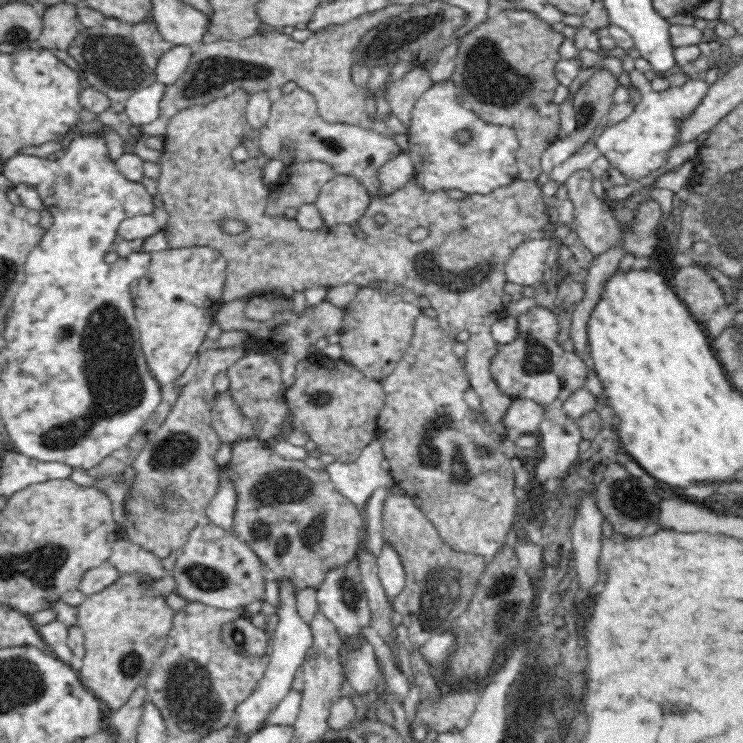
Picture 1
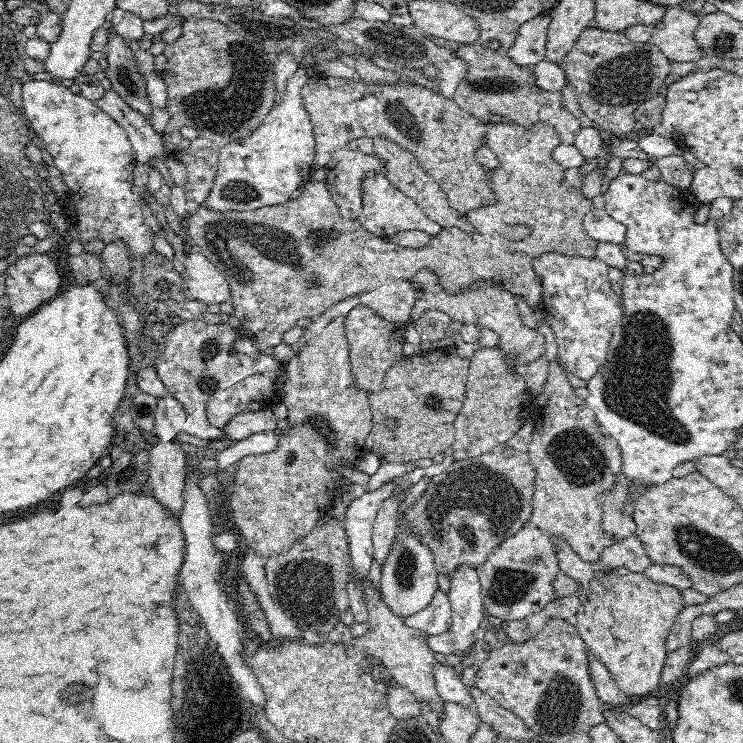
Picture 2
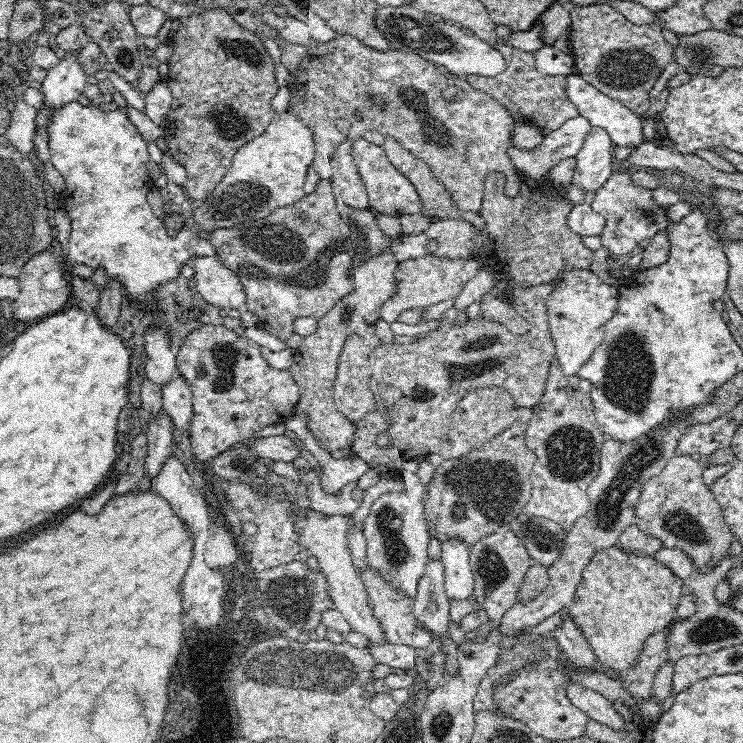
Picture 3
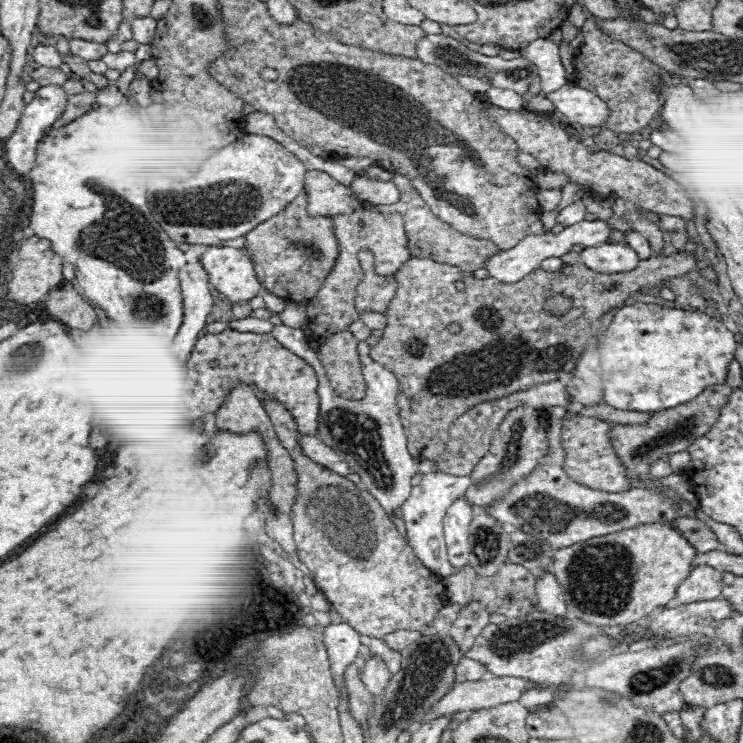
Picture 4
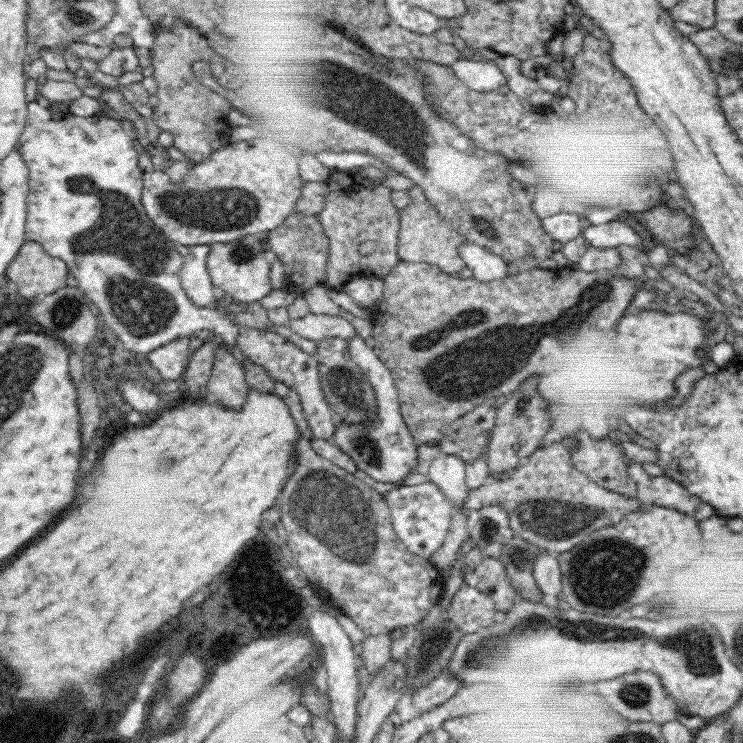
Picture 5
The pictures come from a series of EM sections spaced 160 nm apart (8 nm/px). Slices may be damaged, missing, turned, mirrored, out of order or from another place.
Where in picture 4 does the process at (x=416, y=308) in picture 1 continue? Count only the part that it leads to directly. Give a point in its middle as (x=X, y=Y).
(x=338, y=354)

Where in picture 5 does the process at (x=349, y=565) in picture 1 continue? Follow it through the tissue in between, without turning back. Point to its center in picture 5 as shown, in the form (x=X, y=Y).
(x=385, y=450)

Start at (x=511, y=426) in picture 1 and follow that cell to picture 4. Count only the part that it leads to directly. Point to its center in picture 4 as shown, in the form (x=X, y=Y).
(x=318, y=451)

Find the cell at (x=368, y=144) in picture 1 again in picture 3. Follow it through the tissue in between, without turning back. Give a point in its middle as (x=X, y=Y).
(x=350, y=189)

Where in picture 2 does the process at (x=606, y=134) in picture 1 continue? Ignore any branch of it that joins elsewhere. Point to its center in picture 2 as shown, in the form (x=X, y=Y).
(x=94, y=153)

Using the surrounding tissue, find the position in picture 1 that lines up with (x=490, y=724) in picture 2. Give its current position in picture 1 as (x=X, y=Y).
(x=262, y=719)

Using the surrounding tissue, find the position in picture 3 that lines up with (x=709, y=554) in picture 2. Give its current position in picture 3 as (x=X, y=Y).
(x=699, y=550)

